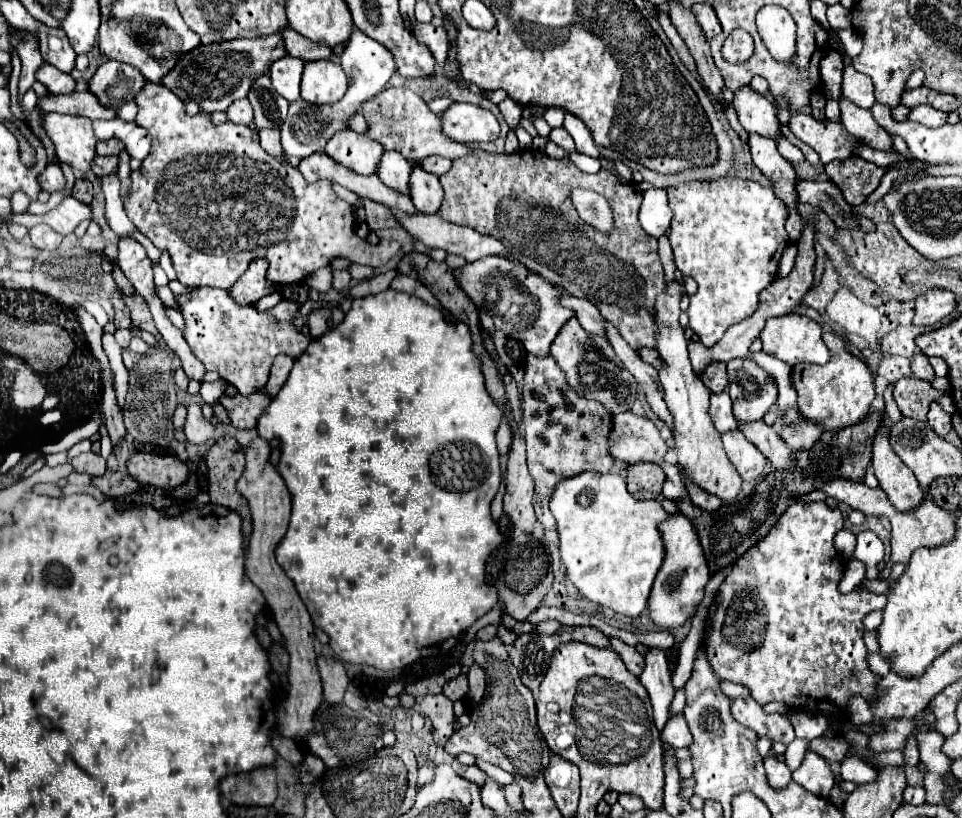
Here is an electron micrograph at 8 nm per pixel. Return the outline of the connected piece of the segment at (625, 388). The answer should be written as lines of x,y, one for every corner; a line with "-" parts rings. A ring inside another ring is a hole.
571,318
567,326
557,334
555,342
551,344
551,356
555,358
557,366
565,372
567,384
583,398
601,402
611,414
629,412
633,402
637,400
637,380
631,372
619,362
613,346
607,338
599,338
597,334
587,334
577,318

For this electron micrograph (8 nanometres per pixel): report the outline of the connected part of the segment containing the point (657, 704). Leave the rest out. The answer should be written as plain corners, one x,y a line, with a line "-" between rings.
657,648
649,650
649,654
645,656
645,670
639,676
639,680
649,692
649,698
653,704
655,726
663,730
669,720
669,708
671,708
673,694
675,694
665,650
657,650

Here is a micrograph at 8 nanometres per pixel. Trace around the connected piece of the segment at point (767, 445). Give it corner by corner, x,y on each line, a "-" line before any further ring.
755,420
755,422
741,422
739,430
771,460
773,470
775,468
791,470
791,450
785,446
785,442
771,426
767,426
763,420

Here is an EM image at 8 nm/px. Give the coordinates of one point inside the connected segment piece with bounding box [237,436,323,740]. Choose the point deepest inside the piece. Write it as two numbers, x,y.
270,502

